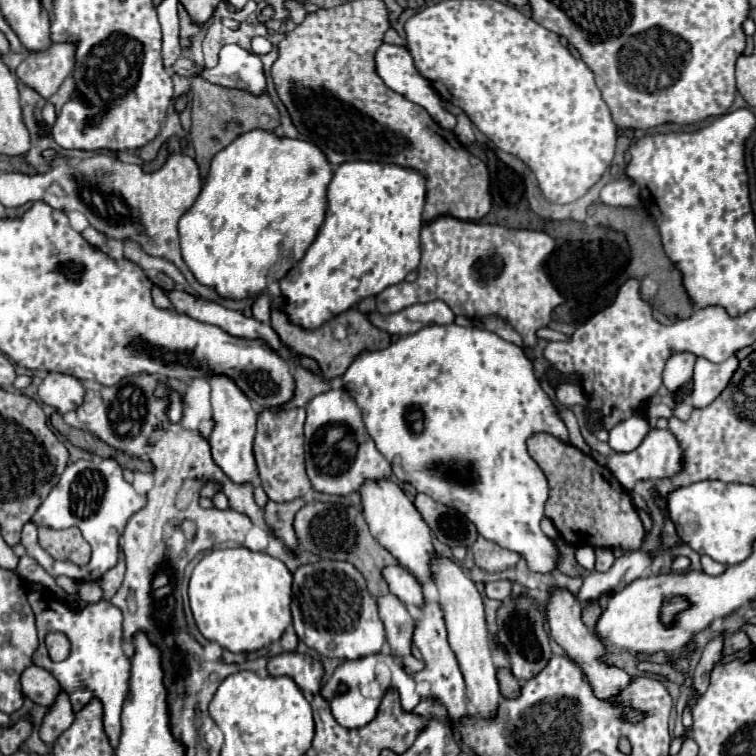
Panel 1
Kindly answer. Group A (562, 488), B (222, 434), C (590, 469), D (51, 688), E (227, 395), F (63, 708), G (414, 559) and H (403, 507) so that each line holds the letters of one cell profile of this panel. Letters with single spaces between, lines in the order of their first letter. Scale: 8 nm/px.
A C
B E
D
F
G H

